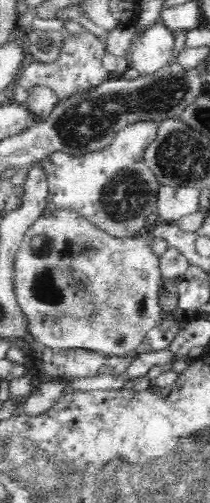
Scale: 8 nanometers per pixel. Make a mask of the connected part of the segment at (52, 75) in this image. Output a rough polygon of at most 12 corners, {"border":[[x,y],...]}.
{"border":[[66,36],[57,60],[29,60],[16,82],[64,99],[111,77],[105,43]]}

